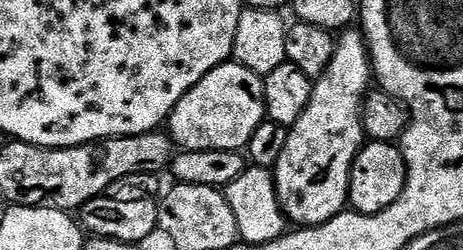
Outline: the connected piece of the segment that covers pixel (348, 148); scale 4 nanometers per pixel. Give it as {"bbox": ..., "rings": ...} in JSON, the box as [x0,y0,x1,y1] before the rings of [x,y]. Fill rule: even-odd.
{"bbox":[271,31,371,227],"rings":[[[353,31],[342,32],[336,38],[333,58],[316,78],[311,99],[301,118],[289,129],[283,155],[279,155],[271,170],[273,186],[286,222],[293,224],[294,221],[297,227],[322,225],[343,212],[349,199],[349,173],[353,170],[353,160],[367,141],[365,128],[361,126],[361,107],[371,89],[371,62],[364,36],[357,31],[349,32]]]}

